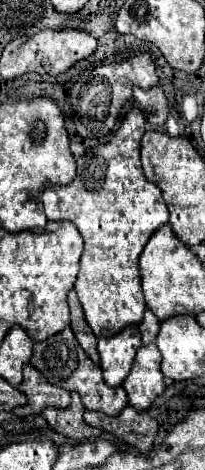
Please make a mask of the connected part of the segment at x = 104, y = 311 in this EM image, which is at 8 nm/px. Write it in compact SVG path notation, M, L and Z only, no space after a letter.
M131 108L119 124L121 126L117 128L117 132L109 142L95 146L77 158L77 176L73 182L65 186L51 184L41 192L47 220L71 220L79 228L85 240L85 252L79 262L79 276L75 282L75 290L85 310L85 318L95 336L113 336L125 326L141 322L145 312L145 300L139 274L139 254L147 244L147 240L151 238L151 234L159 226L169 222L169 212L165 200L161 198L161 190L157 188L157 184L147 180L141 168L139 142L145 132L145 116L141 114L139 108Z

